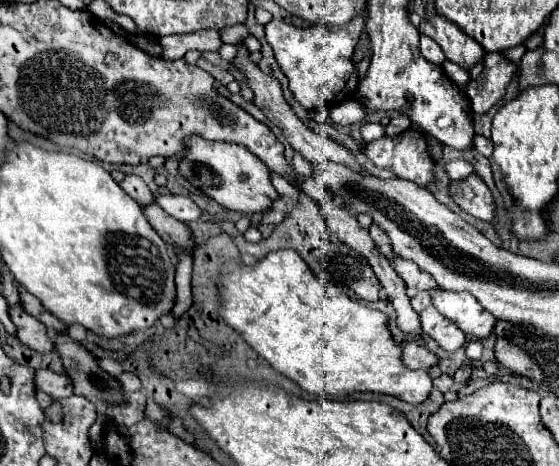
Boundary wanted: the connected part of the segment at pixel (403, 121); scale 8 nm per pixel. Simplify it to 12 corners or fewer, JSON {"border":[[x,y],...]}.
{"border":[[399,114],[386,126],[388,136],[410,128],[410,120]]}

